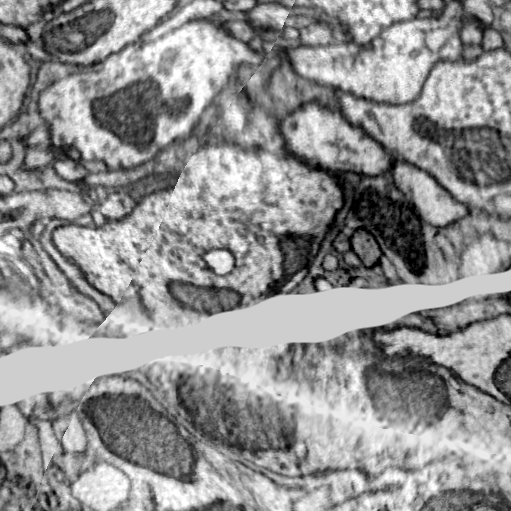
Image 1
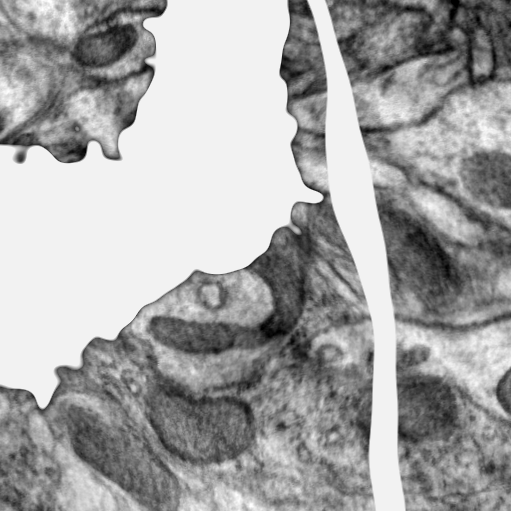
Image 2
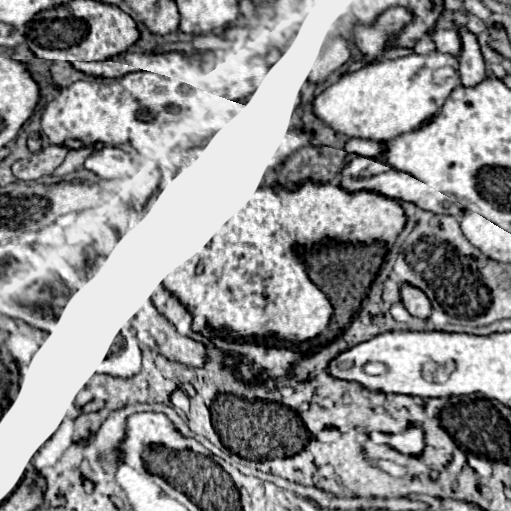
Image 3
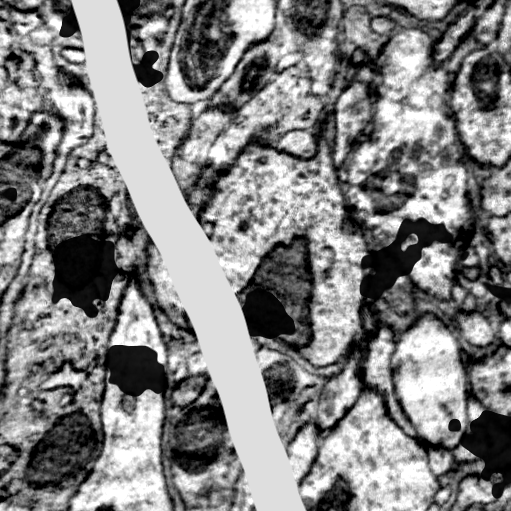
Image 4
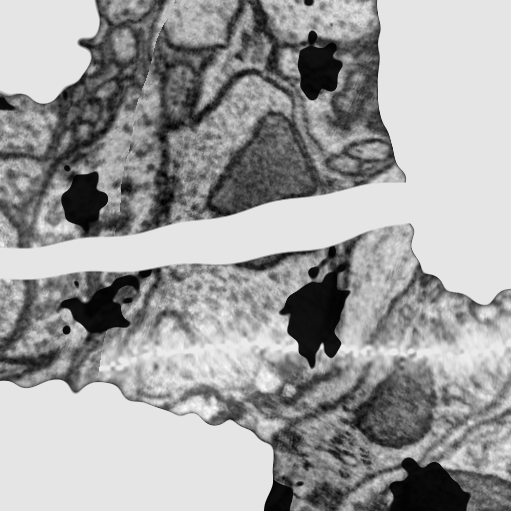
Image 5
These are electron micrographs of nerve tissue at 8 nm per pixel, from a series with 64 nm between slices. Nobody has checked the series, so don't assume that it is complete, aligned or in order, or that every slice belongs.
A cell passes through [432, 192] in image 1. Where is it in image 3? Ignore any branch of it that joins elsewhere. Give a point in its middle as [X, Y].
[490, 233]

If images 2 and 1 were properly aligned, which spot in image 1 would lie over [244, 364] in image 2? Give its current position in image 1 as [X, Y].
[260, 358]

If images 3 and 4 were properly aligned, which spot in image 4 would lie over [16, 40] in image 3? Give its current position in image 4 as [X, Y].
[481, 45]

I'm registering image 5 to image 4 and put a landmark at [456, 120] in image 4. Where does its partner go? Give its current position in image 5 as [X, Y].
[24, 310]

